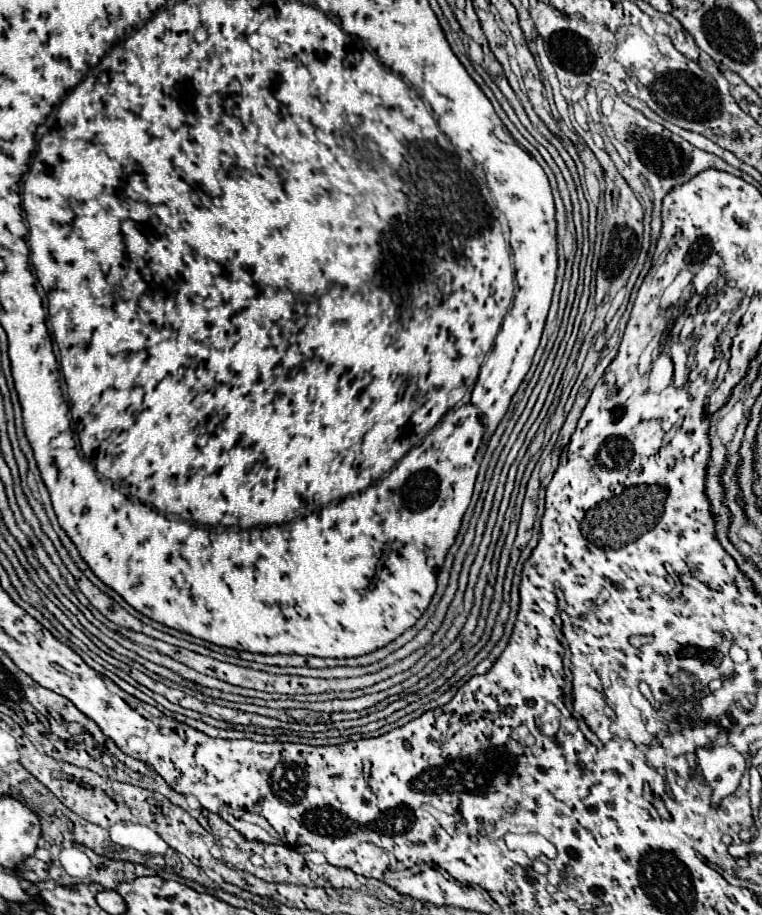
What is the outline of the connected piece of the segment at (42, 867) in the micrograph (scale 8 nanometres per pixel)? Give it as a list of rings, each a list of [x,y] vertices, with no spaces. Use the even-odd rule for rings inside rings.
[[[28,857],[22,865],[22,871],[18,873],[20,877],[28,879],[30,883],[40,883],[48,879],[48,865],[36,857]]]

